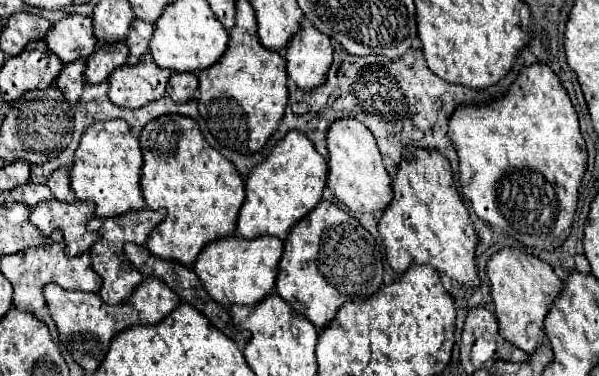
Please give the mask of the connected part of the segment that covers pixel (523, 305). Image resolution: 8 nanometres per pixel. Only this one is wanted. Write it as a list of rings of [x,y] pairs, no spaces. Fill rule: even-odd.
[[[502,249],[500,253],[492,255],[488,261],[488,277],[492,283],[496,317],[500,323],[500,337],[532,355],[546,337],[544,317],[564,287],[562,279],[548,263],[518,249]]]

